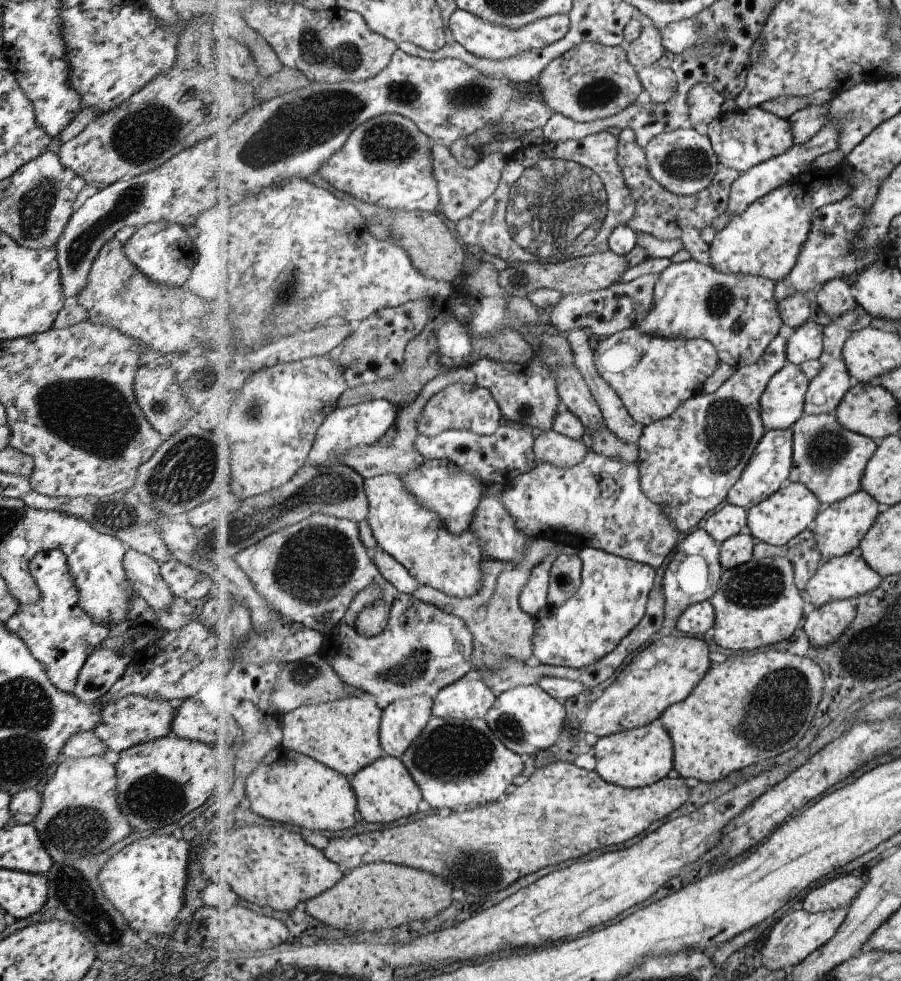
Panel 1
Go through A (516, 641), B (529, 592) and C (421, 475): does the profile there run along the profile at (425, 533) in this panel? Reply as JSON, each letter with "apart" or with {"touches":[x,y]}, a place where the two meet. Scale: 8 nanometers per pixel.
{"A":{"touches":[467,595]},"B":"apart","C":{"touches":[416,496]}}

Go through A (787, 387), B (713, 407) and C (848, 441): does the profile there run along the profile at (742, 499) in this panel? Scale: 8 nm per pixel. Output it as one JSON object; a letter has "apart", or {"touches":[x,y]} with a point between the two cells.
{"A":{"touches":[778,428]},"B":{"touches":[747,465]},"C":{"touches":[793,453]}}

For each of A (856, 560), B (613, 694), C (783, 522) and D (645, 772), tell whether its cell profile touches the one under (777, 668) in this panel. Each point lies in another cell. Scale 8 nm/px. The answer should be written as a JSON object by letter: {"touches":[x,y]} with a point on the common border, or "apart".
{"A":"apart","B":{"touches":[689,694]},"C":"apart","D":{"touches":[672,740]}}

